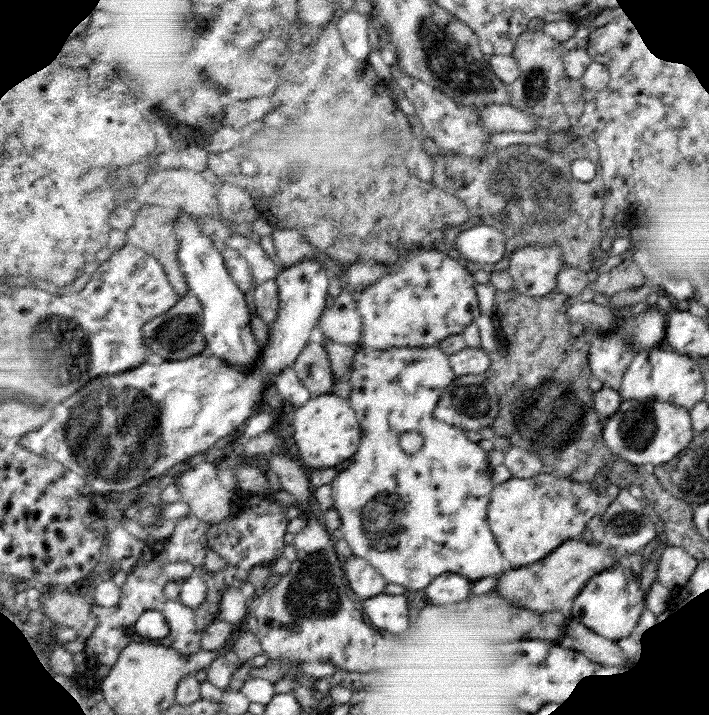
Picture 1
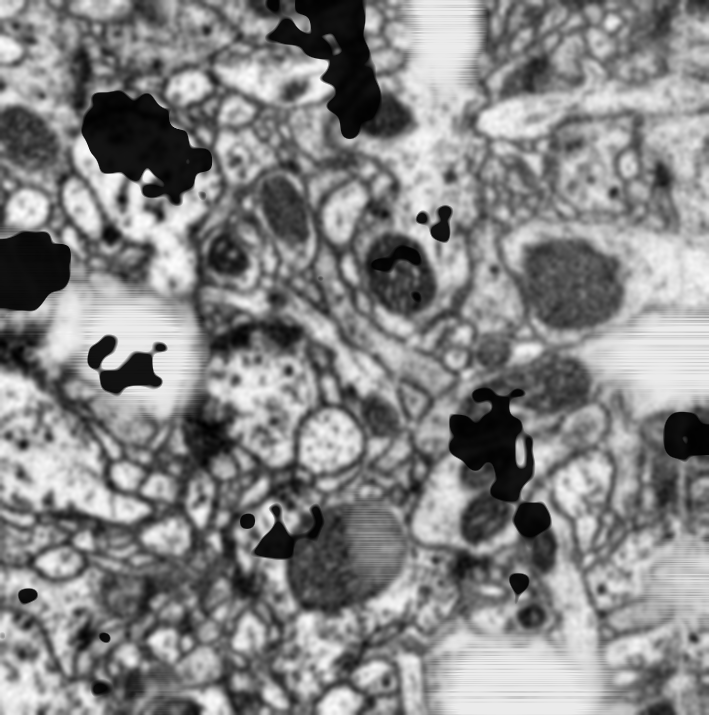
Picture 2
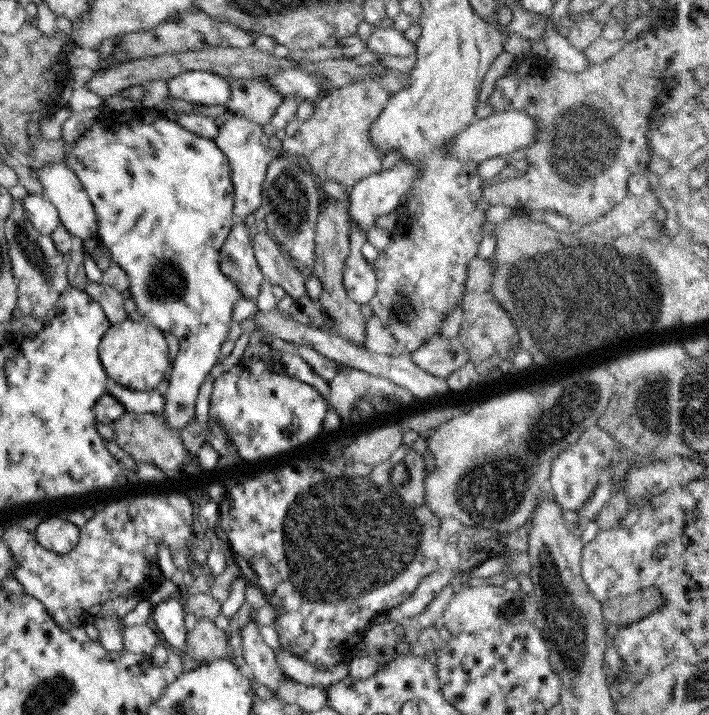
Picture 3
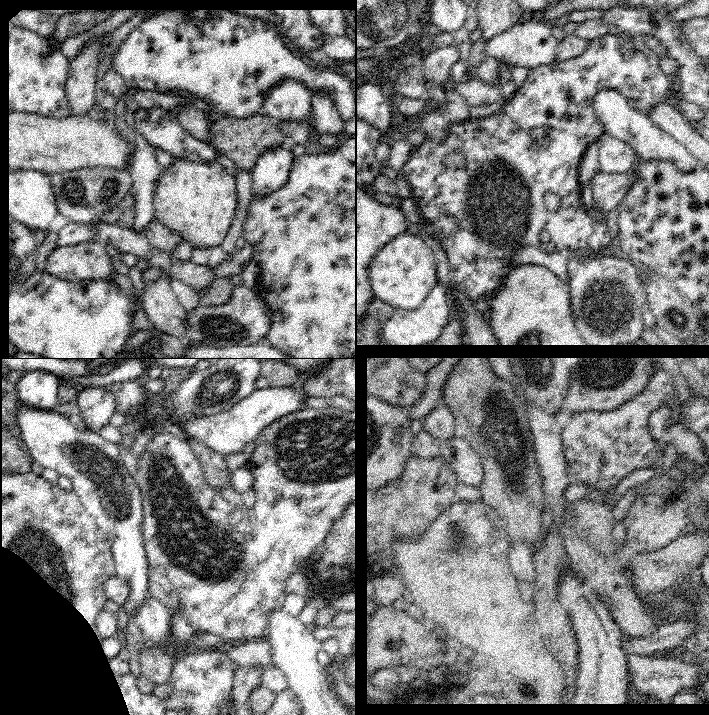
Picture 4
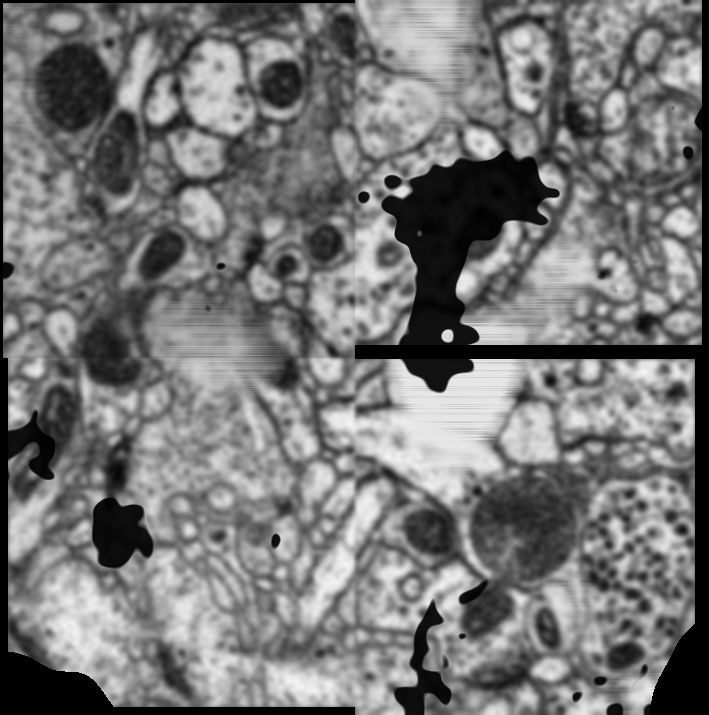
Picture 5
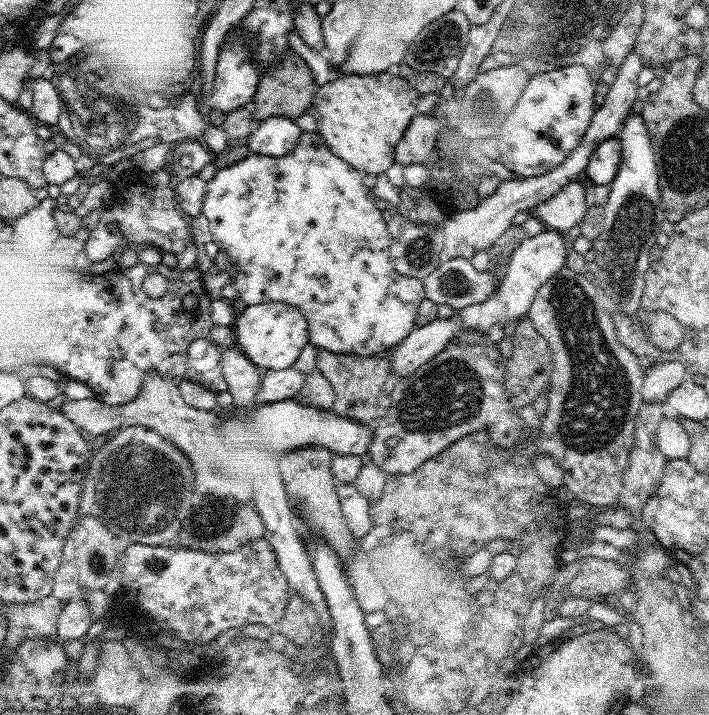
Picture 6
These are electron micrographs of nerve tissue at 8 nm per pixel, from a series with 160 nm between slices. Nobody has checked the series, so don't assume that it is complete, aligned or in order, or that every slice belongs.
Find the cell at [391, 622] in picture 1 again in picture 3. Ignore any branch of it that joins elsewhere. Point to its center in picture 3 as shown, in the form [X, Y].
[22, 437]

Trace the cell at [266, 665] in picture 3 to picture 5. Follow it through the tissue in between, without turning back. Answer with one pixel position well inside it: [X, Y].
[590, 222]

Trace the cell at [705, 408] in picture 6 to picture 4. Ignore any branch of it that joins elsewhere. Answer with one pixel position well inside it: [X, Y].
[105, 486]

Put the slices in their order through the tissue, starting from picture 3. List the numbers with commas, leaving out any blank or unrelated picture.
3, 2, 4, 6, 5, 1

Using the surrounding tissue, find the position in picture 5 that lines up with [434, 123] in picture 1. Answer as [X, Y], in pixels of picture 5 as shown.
[121, 403]

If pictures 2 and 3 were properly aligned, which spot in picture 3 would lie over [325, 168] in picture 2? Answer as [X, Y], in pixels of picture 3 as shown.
[328, 181]

